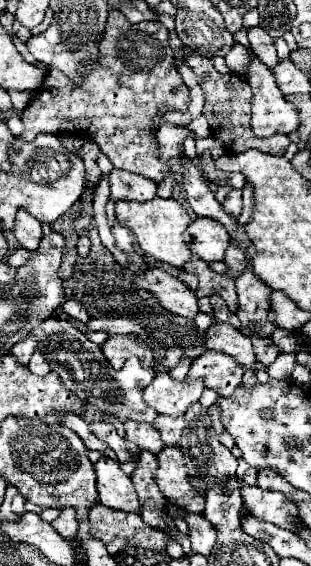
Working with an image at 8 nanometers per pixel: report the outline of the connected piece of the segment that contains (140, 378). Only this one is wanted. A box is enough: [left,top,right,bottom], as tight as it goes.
[32,321,160,423]

